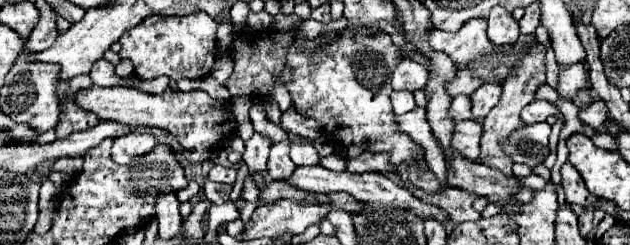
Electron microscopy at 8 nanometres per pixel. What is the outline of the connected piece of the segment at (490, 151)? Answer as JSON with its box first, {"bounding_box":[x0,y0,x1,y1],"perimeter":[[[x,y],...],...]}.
{"bounding_box":[480,42,546,176],"perimeter":[[[534,42],[530,46],[530,52],[524,54],[514,70],[508,72],[508,76],[502,82],[502,98],[500,102],[490,110],[490,114],[484,118],[484,134],[482,134],[482,154],[480,154],[480,162],[496,168],[500,172],[504,172],[506,176],[512,174],[512,160],[508,154],[504,154],[502,150],[502,142],[522,126],[522,118],[520,112],[524,106],[528,106],[530,102],[536,100],[536,90],[546,84],[546,46],[540,42]]]}

